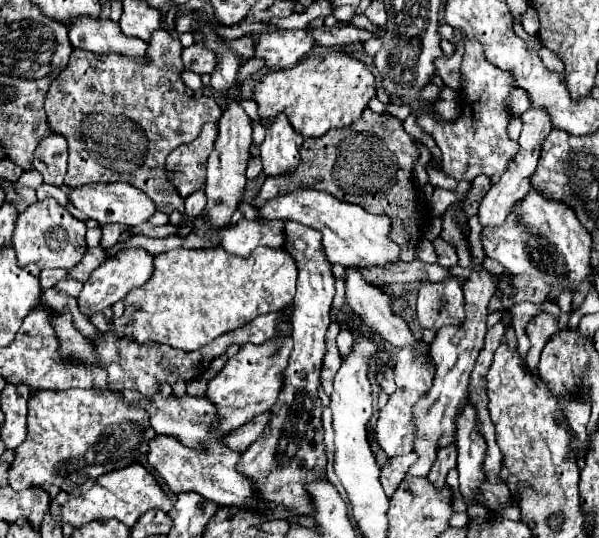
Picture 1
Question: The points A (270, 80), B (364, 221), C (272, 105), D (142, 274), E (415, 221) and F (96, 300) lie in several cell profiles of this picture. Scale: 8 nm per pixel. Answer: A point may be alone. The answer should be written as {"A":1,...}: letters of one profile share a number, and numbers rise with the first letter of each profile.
{"A":1,"B":2,"C":1,"D":3,"E":4,"F":3}

